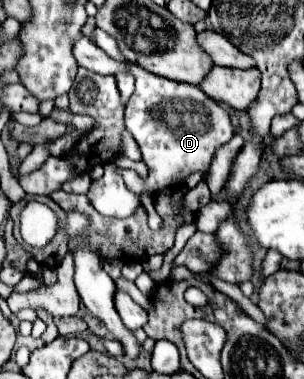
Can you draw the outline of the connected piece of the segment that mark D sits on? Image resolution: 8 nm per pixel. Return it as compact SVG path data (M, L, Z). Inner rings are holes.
M86 36L74 44L74 58L90 72L118 74L120 70L130 70L134 74L136 90L126 104L124 122L142 152L142 162L148 166L150 174L146 178L146 190L152 194L164 190L166 186L182 184L182 180L196 170L208 172L214 152L234 136L228 112L208 98L198 86L166 80L142 70L136 64L130 66L118 62Z

